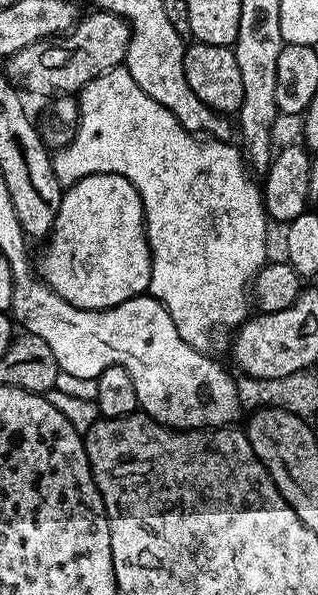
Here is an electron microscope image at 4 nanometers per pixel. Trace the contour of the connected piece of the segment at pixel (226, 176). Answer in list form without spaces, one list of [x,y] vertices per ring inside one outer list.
[[[125,68],[110,70],[108,74],[103,74],[92,80],[88,86],[84,86],[82,90],[78,91],[77,101],[79,104],[79,127],[75,133],[75,139],[69,145],[62,147],[53,158],[55,175],[59,185],[64,188],[74,186],[85,176],[93,176],[94,174],[120,174],[135,185],[143,201],[143,218],[147,221],[147,243],[151,249],[149,293],[166,308],[169,316],[173,316],[173,324],[177,324],[177,332],[181,332],[181,340],[185,340],[185,344],[204,352],[210,351],[212,349],[210,347],[211,337],[218,330],[231,332],[242,322],[247,321],[251,281],[255,279],[259,269],[267,265],[269,261],[269,255],[267,255],[267,226],[269,227],[267,210],[263,207],[263,195],[260,187],[257,182],[254,182],[256,179],[249,173],[240,147],[238,145],[230,146],[232,143],[227,140],[200,140],[196,135],[188,132],[173,114],[169,113],[161,104],[157,104],[157,100],[153,100],[145,92],[141,92],[141,88]]]

